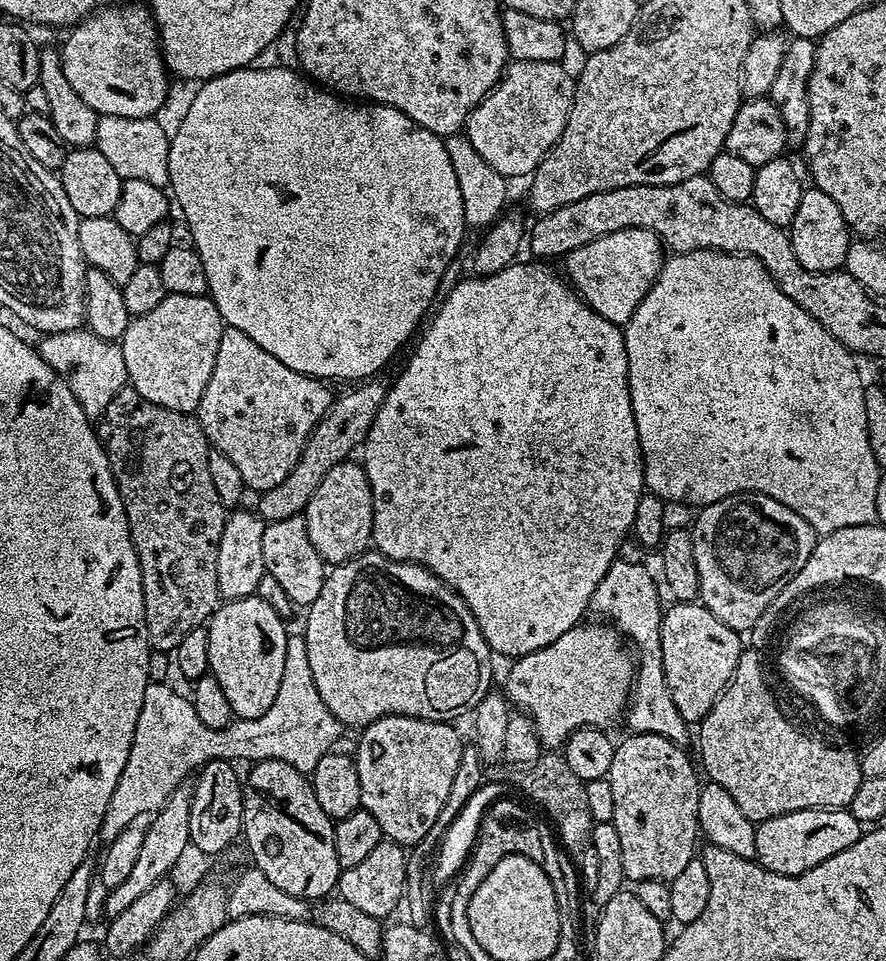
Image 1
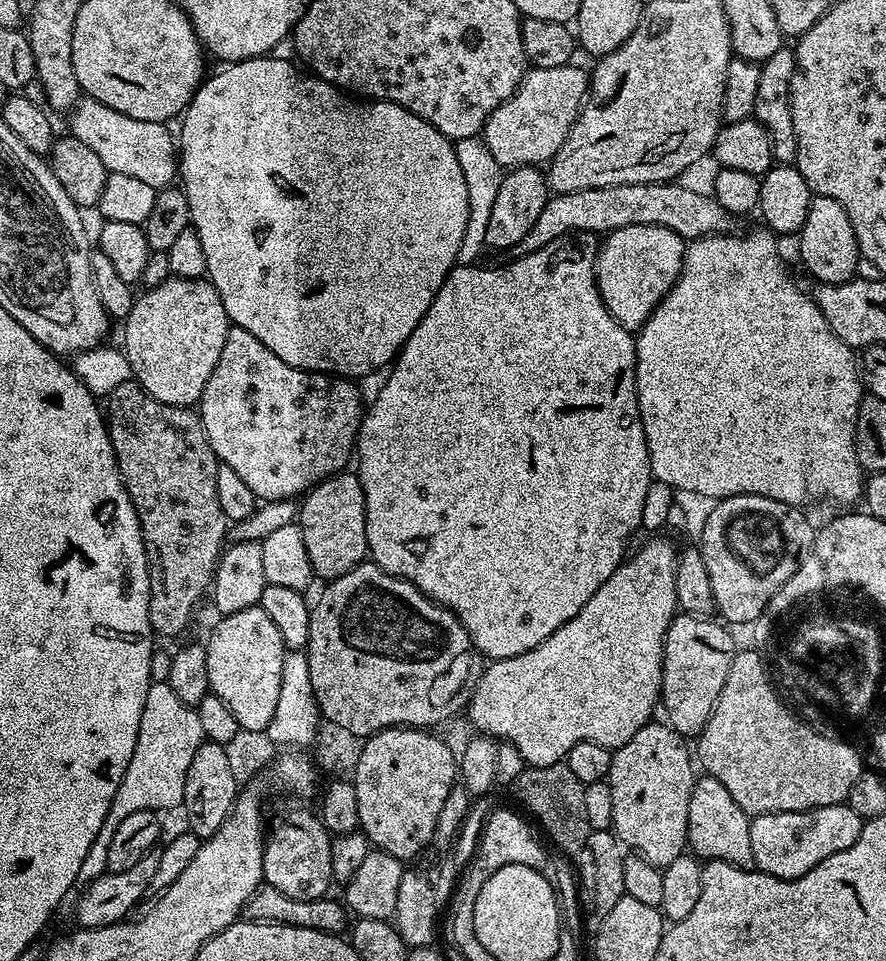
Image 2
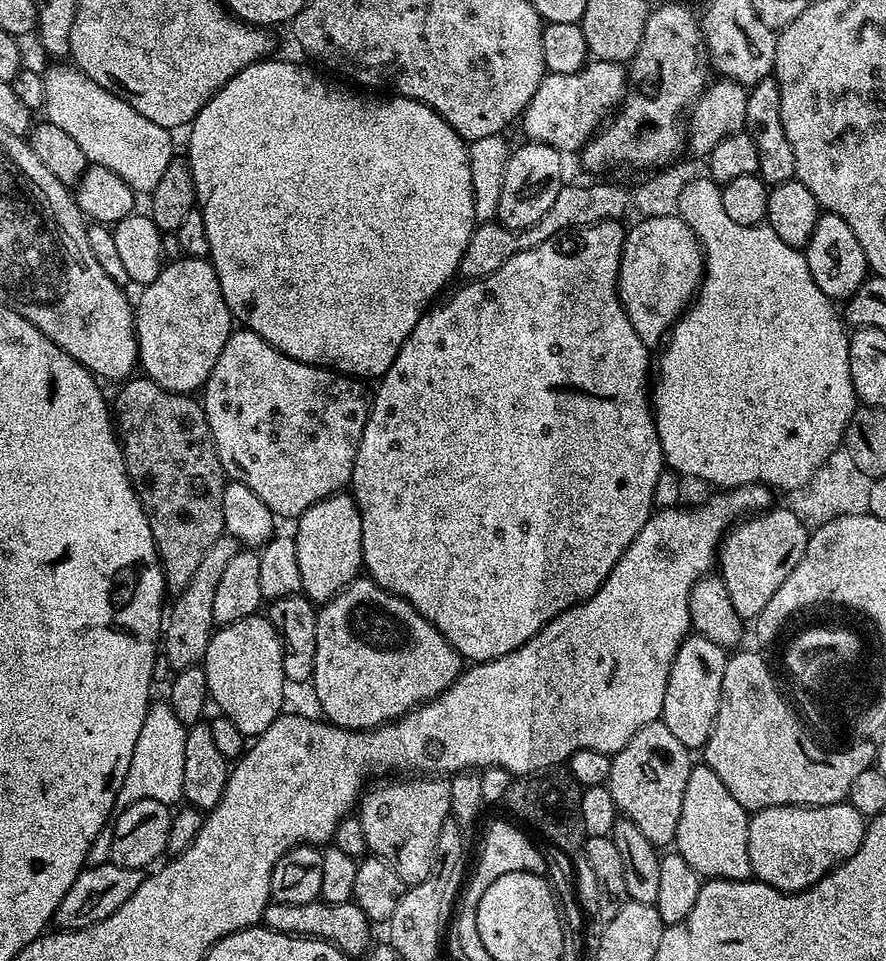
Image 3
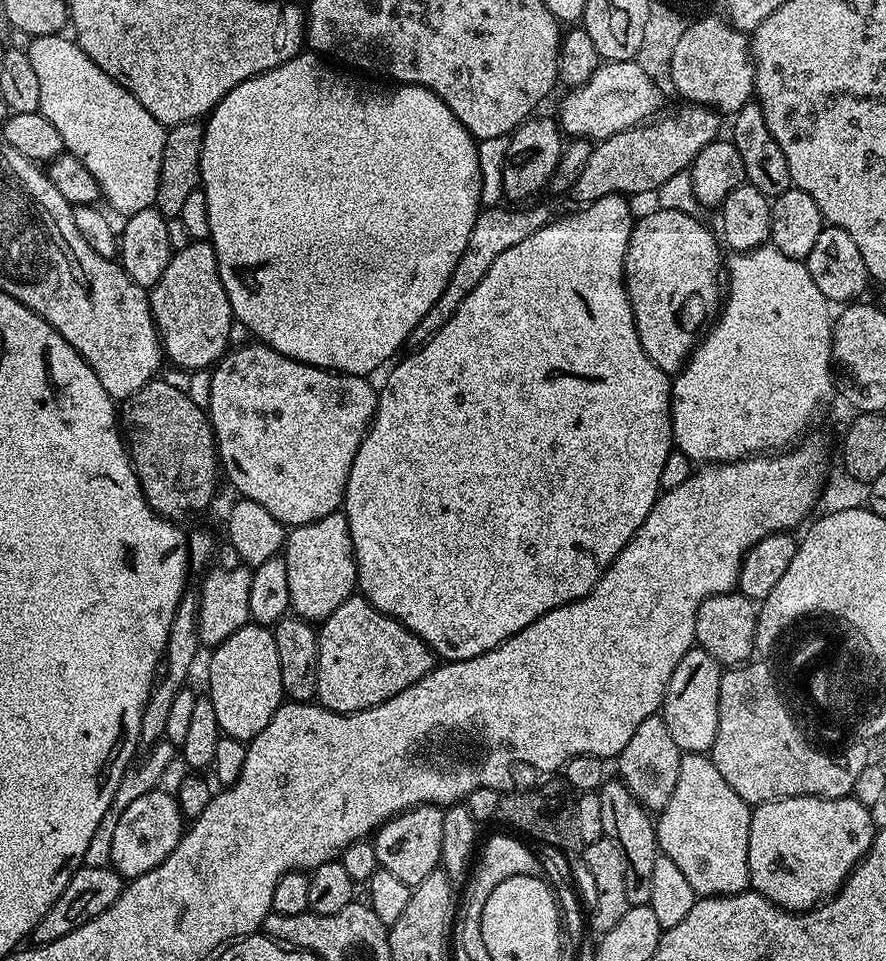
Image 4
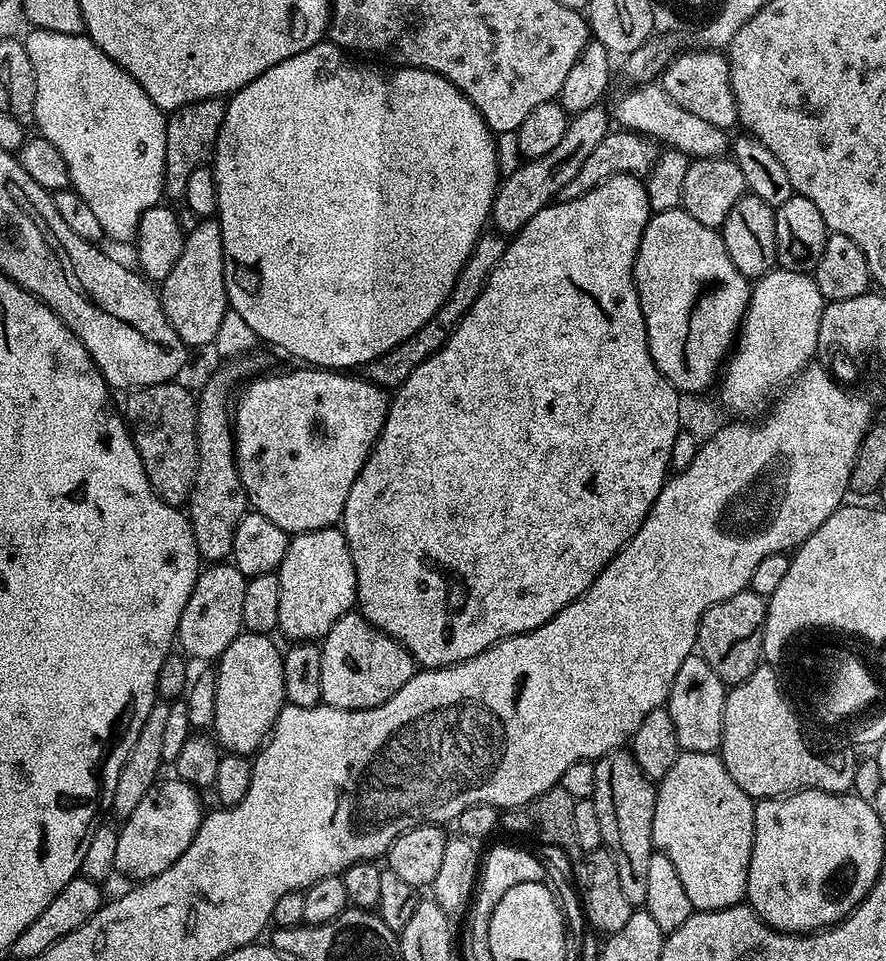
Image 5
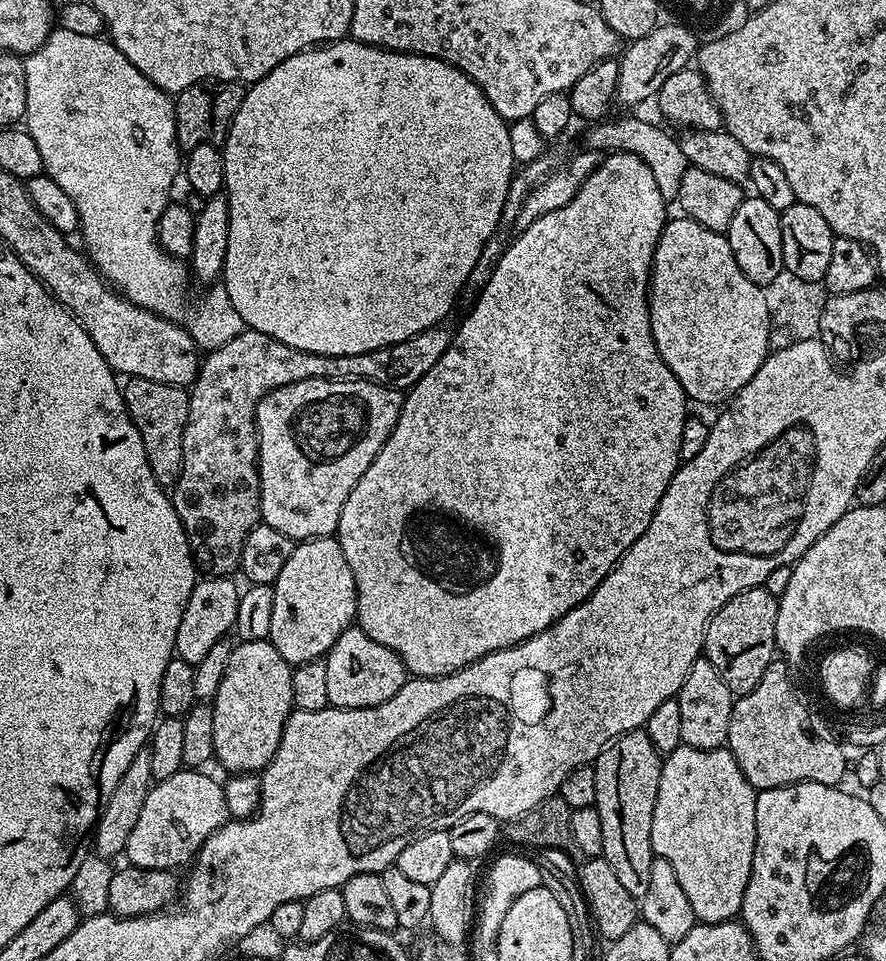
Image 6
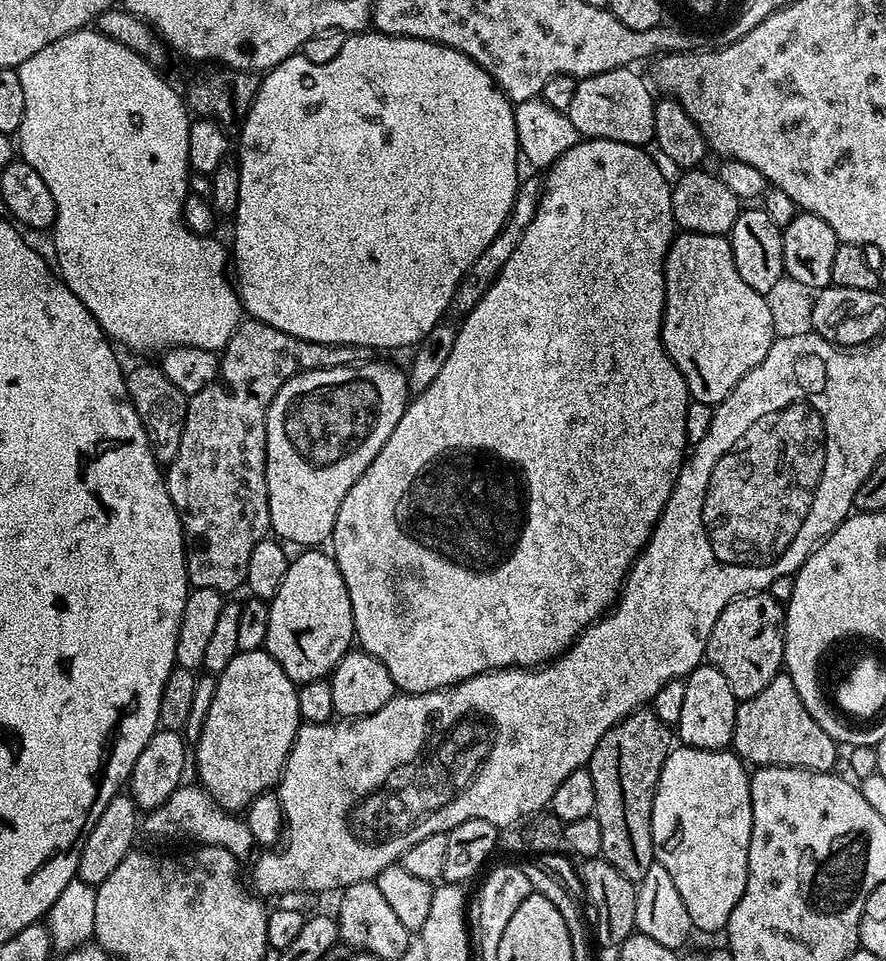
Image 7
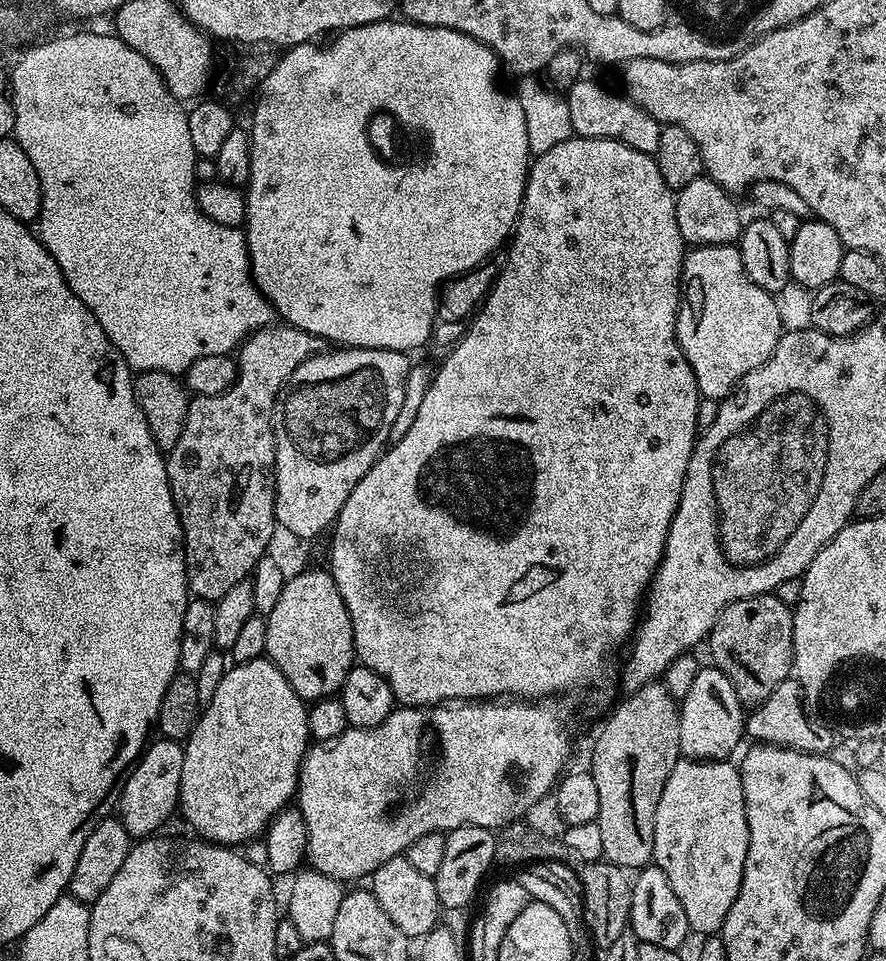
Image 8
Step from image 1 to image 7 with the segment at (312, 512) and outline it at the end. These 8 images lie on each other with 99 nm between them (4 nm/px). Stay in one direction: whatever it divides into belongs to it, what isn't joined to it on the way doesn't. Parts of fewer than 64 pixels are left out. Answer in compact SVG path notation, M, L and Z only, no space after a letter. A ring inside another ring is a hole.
M324 550L301 551L304 553L289 563L286 578L282 578L282 586L278 586L278 594L274 594L274 598L268 604L270 626L266 626L264 648L297 686L331 677L340 659L353 647L356 634L350 610L350 594L346 590L346 582L342 582L336 557L327 551L320 551Z

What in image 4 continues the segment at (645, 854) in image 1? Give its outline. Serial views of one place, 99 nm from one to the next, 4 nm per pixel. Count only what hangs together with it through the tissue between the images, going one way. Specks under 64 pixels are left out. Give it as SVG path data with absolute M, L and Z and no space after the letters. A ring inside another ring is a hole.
M657 714L646 718L638 730L630 737L630 742L621 750L618 763L618 778L634 794L634 798L649 813L658 814L670 802L670 794L674 794L674 786L678 782L678 766L682 753L674 746L674 738L670 738L670 730L666 730L663 715Z

